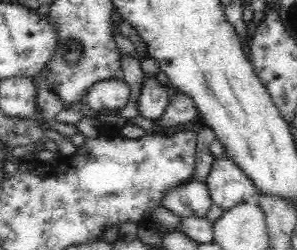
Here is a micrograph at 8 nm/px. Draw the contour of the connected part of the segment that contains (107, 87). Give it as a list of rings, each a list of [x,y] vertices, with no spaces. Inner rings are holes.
[[[106,80],[94,84],[87,92],[84,103],[93,110],[121,109],[131,98],[131,89],[124,80]]]

